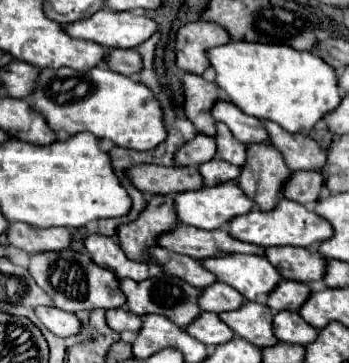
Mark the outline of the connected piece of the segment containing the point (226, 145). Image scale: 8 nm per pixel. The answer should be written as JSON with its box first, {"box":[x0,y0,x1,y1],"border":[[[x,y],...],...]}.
{"box":[215,122,247,168],"border":[[[217,122],[217,138],[215,140],[217,140],[217,154],[221,160],[225,160],[233,166],[239,166],[239,168],[245,164],[247,146],[241,144],[223,122]]]}

